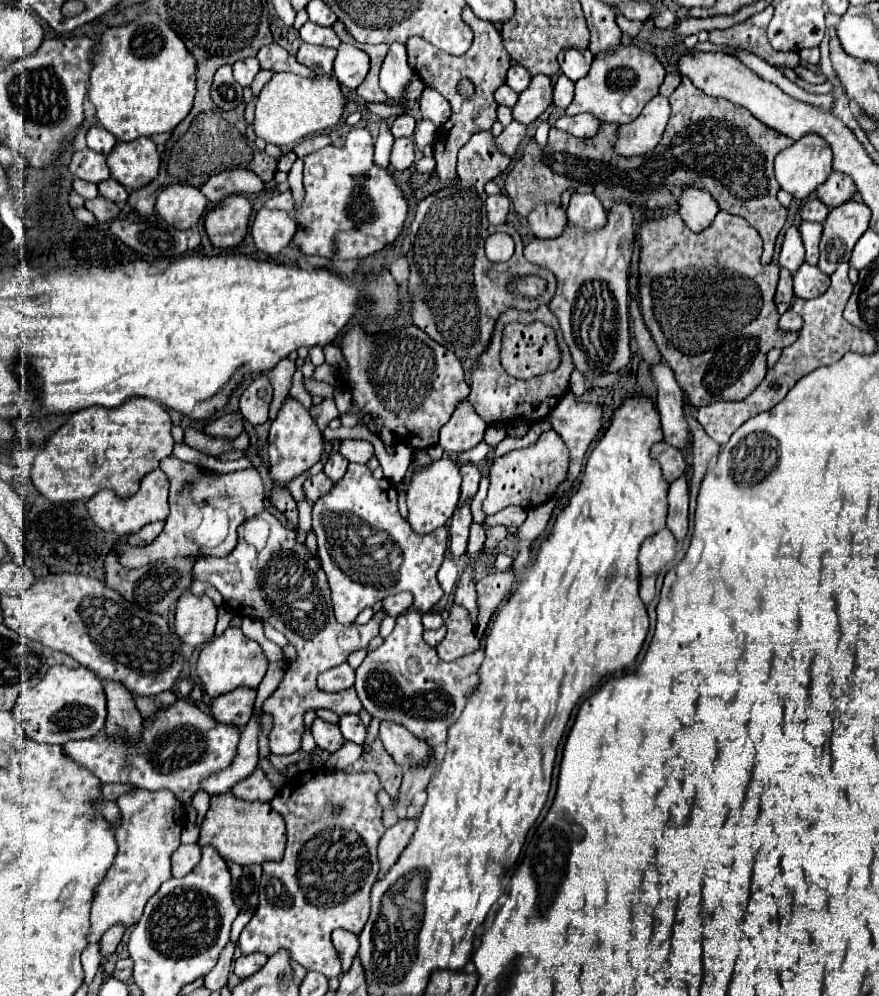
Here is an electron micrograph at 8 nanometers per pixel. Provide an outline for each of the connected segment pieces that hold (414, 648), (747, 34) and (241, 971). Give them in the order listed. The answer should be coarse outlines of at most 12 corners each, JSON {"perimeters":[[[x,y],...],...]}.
{"perimeters":[[[422,614],[356,670],[378,720],[444,744],[484,652],[454,662],[422,640]],[[772,6],[728,30],[710,42],[750,50],[768,64],[794,68],[796,52],[776,52],[766,36]],[[264,954],[240,956],[234,974],[244,980],[264,964]]]}

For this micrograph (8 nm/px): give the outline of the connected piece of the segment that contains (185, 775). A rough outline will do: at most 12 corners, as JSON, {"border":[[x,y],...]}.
{"border":[[180,698],[136,742],[100,730],[62,752],[102,784],[182,804],[226,770],[242,728]]}

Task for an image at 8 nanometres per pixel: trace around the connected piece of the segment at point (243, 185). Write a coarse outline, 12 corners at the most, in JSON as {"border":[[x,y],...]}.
{"border":[[230,168],[212,176],[200,190],[210,202],[232,194],[262,192],[254,172]]}

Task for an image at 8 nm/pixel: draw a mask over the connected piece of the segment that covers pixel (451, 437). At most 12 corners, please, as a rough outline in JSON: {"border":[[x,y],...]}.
{"border":[[462,398],[438,444],[450,454],[482,442],[486,424]]}

